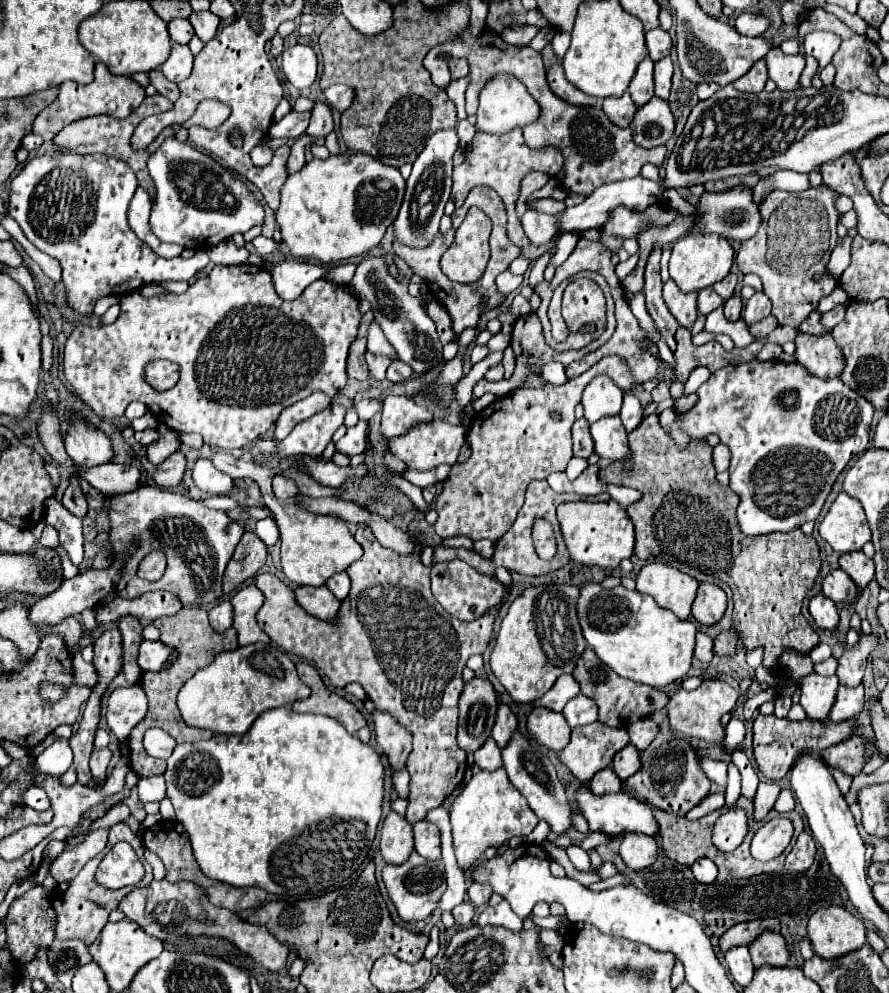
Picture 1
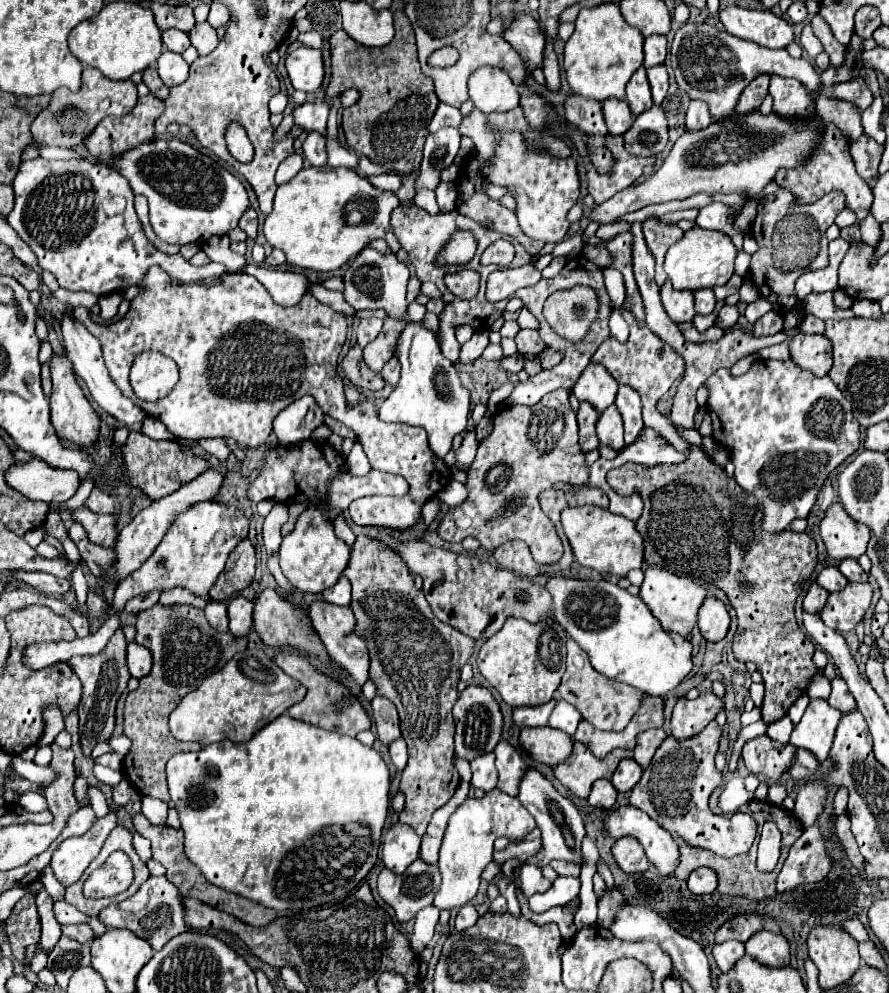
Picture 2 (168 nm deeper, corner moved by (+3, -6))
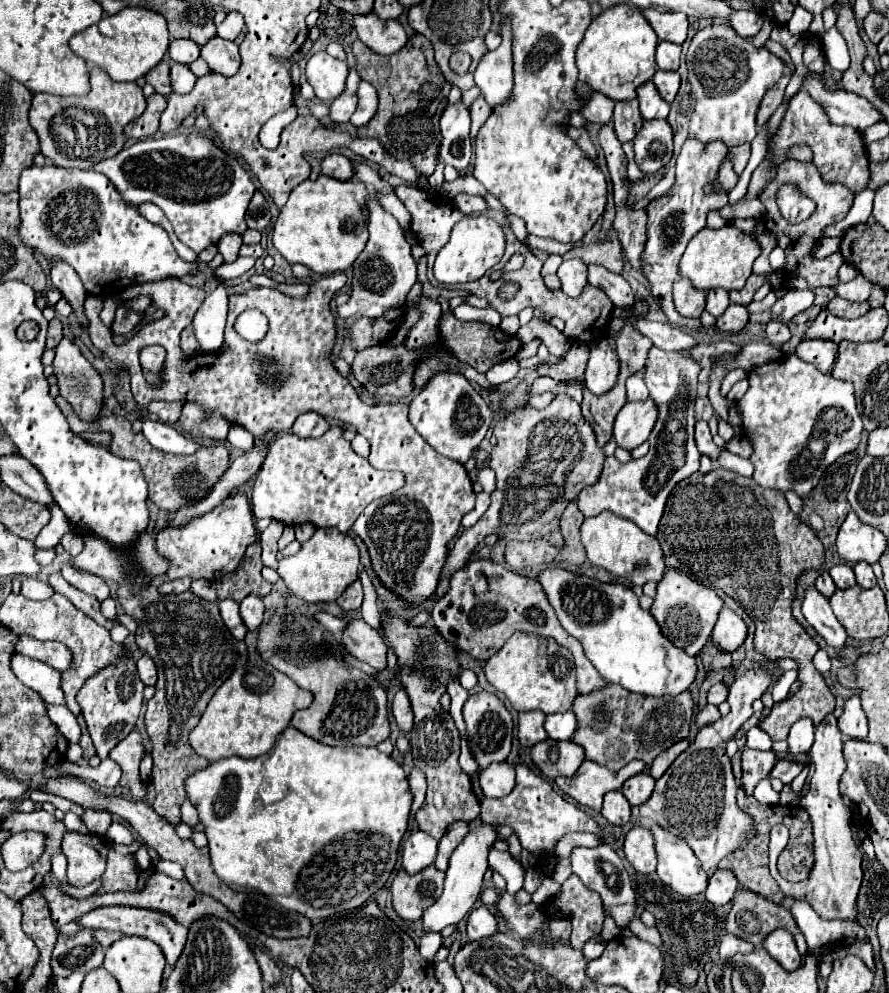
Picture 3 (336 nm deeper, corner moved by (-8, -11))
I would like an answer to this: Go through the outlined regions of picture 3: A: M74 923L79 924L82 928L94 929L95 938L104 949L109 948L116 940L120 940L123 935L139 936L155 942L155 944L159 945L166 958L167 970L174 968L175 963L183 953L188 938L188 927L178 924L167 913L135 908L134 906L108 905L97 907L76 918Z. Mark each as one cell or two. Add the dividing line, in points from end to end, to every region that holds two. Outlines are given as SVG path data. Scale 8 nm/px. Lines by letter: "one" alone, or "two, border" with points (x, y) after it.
A: two, border (94, 929), (120, 931), (124, 934)

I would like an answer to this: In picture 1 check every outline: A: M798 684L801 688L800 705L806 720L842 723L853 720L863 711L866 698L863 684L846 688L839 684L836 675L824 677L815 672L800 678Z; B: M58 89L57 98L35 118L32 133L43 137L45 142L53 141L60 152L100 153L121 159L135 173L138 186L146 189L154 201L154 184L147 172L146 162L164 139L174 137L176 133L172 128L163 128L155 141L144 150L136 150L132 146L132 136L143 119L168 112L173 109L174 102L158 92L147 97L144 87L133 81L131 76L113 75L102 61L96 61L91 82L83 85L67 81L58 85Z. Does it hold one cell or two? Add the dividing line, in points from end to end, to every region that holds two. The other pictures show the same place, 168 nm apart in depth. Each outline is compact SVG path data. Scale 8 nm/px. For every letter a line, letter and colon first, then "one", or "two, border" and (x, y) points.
A: two, border (840, 685), (837, 688), (834, 703), (829, 711), (830, 719)
B: two, border (146, 96), (122, 118), (109, 114), (79, 118), (66, 125), (52, 140)

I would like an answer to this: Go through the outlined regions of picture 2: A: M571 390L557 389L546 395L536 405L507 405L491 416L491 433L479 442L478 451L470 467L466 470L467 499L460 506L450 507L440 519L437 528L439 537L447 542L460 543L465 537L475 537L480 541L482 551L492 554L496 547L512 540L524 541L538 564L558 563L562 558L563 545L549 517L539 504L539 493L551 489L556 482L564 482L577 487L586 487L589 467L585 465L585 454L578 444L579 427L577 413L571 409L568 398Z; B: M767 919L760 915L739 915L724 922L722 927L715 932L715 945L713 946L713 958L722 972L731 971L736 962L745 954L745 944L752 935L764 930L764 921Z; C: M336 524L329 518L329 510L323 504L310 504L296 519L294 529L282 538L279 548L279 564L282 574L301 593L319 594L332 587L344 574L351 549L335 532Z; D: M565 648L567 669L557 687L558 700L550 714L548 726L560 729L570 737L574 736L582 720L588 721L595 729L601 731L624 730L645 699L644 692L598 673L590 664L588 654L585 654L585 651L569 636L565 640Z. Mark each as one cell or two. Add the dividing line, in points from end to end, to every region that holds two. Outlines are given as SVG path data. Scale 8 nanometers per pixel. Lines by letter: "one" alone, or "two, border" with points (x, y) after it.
A: one
B: two, border (715, 944), (728, 939), (740, 940), (744, 944)
C: one
D: two, border (558, 699), (562, 698), (569, 702), (581, 714), (583, 719)

